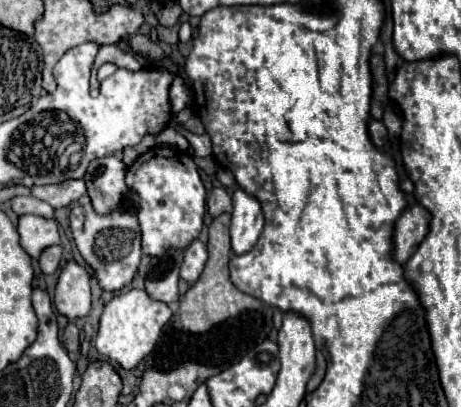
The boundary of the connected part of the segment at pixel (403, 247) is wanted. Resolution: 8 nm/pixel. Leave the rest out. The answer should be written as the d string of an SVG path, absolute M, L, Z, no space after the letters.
M415 205L407 209L395 225L395 235L393 235L393 245L395 245L395 259L399 263L407 263L407 259L417 251L425 235L429 233L429 211L425 207Z

